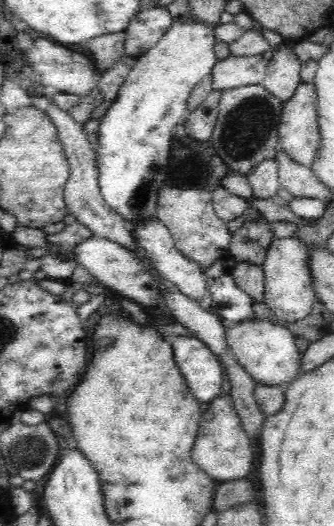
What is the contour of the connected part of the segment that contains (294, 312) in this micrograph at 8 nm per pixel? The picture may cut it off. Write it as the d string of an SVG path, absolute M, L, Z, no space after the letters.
M295 235L281 239L274 237L262 264L265 275L264 303L279 320L287 323L305 318L316 301L308 267L310 261L308 248L309 245Z

